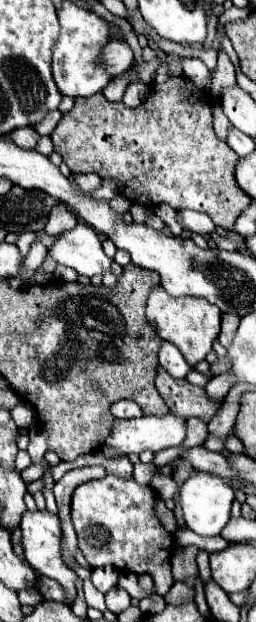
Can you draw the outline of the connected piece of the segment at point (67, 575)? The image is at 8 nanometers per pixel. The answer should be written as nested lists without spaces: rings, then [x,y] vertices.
[[[48,510],[40,512],[24,512],[22,516],[22,522],[20,522],[20,530],[22,530],[22,546],[24,546],[24,556],[26,556],[26,562],[36,570],[40,572],[42,576],[48,576],[52,580],[56,580],[62,588],[64,588],[64,602],[68,606],[74,604],[76,600],[76,572],[72,572],[60,558],[60,540],[62,540],[62,530],[60,530],[60,518],[58,514],[52,514]]]

